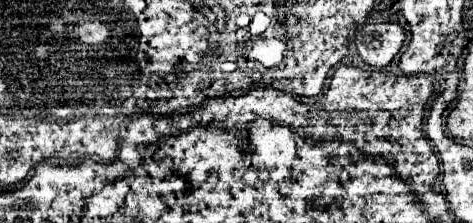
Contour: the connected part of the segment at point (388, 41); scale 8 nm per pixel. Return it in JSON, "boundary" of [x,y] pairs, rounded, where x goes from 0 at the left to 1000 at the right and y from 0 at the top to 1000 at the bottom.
{"boundary":[[[772,108],[751,161],[759,251],[793,305],[814,305],[848,224],[856,135],[844,108]]]}

